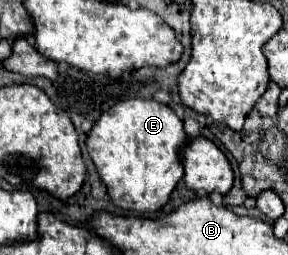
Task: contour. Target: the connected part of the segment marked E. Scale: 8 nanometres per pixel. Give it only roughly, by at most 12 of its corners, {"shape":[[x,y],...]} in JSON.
{"shape":[[118,102],[86,146],[112,202],[160,210],[182,180],[184,122]]}

